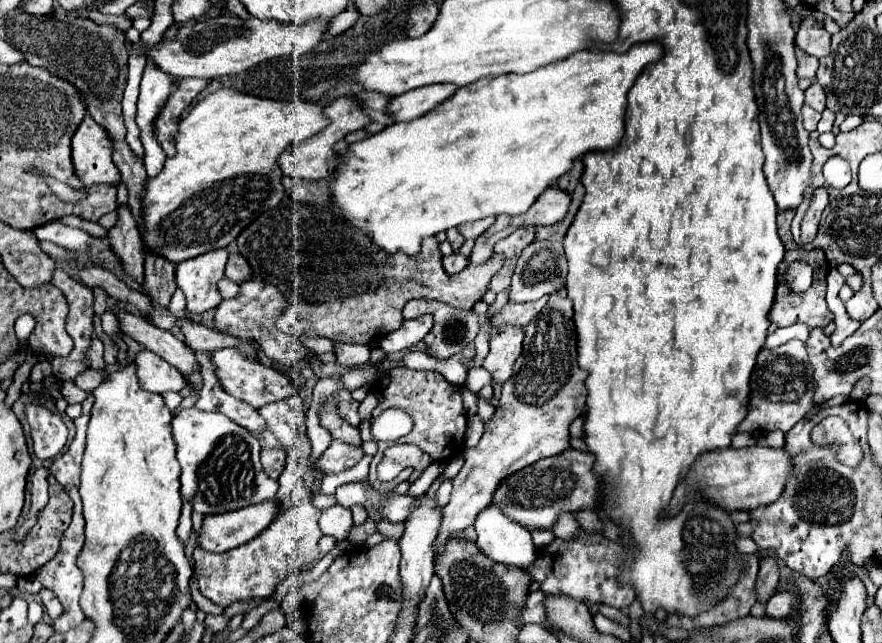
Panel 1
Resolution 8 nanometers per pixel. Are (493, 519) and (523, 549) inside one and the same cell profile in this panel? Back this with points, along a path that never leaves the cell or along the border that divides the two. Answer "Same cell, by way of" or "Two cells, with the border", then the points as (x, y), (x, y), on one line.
Same cell, by way of (509, 535)

